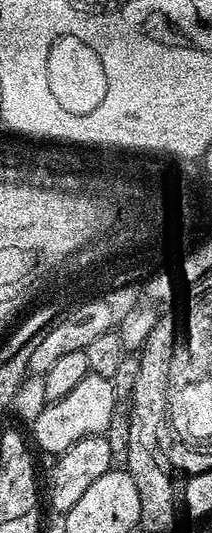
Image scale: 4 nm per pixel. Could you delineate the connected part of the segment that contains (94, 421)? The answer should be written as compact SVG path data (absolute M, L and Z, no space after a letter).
M91 372L80 378L79 384L72 386L72 390L64 394L64 398L49 401L45 405L47 408L40 409L30 424L30 432L34 435L39 450L59 454L81 439L102 434L102 425L112 416L116 405L114 388L116 389L116 384L113 379Z

